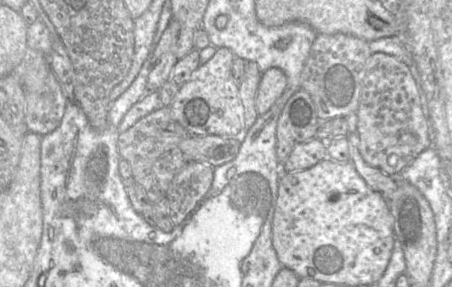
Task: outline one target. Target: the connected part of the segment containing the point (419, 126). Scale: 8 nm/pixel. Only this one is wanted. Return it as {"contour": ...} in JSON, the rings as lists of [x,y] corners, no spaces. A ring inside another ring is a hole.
{"contour":[[[372,53],[366,62],[357,110],[357,134],[359,151],[365,162],[390,176],[399,176],[422,151],[431,146],[430,128],[421,105],[419,87],[407,64],[392,55]]]}

